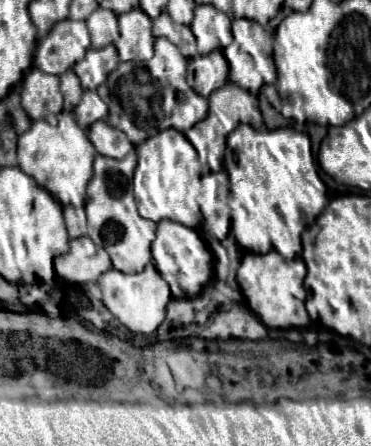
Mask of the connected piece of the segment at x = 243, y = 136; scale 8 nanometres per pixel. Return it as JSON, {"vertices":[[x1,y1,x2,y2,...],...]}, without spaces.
{"vertices":[[241,124,227,138,225,172,229,174,231,218,235,218,233,236,239,242,239,246,255,254,267,254,271,250,277,250,285,260,293,260,295,256,299,256,301,234,305,226,313,224,321,210,327,206,327,188,317,174,309,136,293,128,267,129,259,132,247,124]]}

